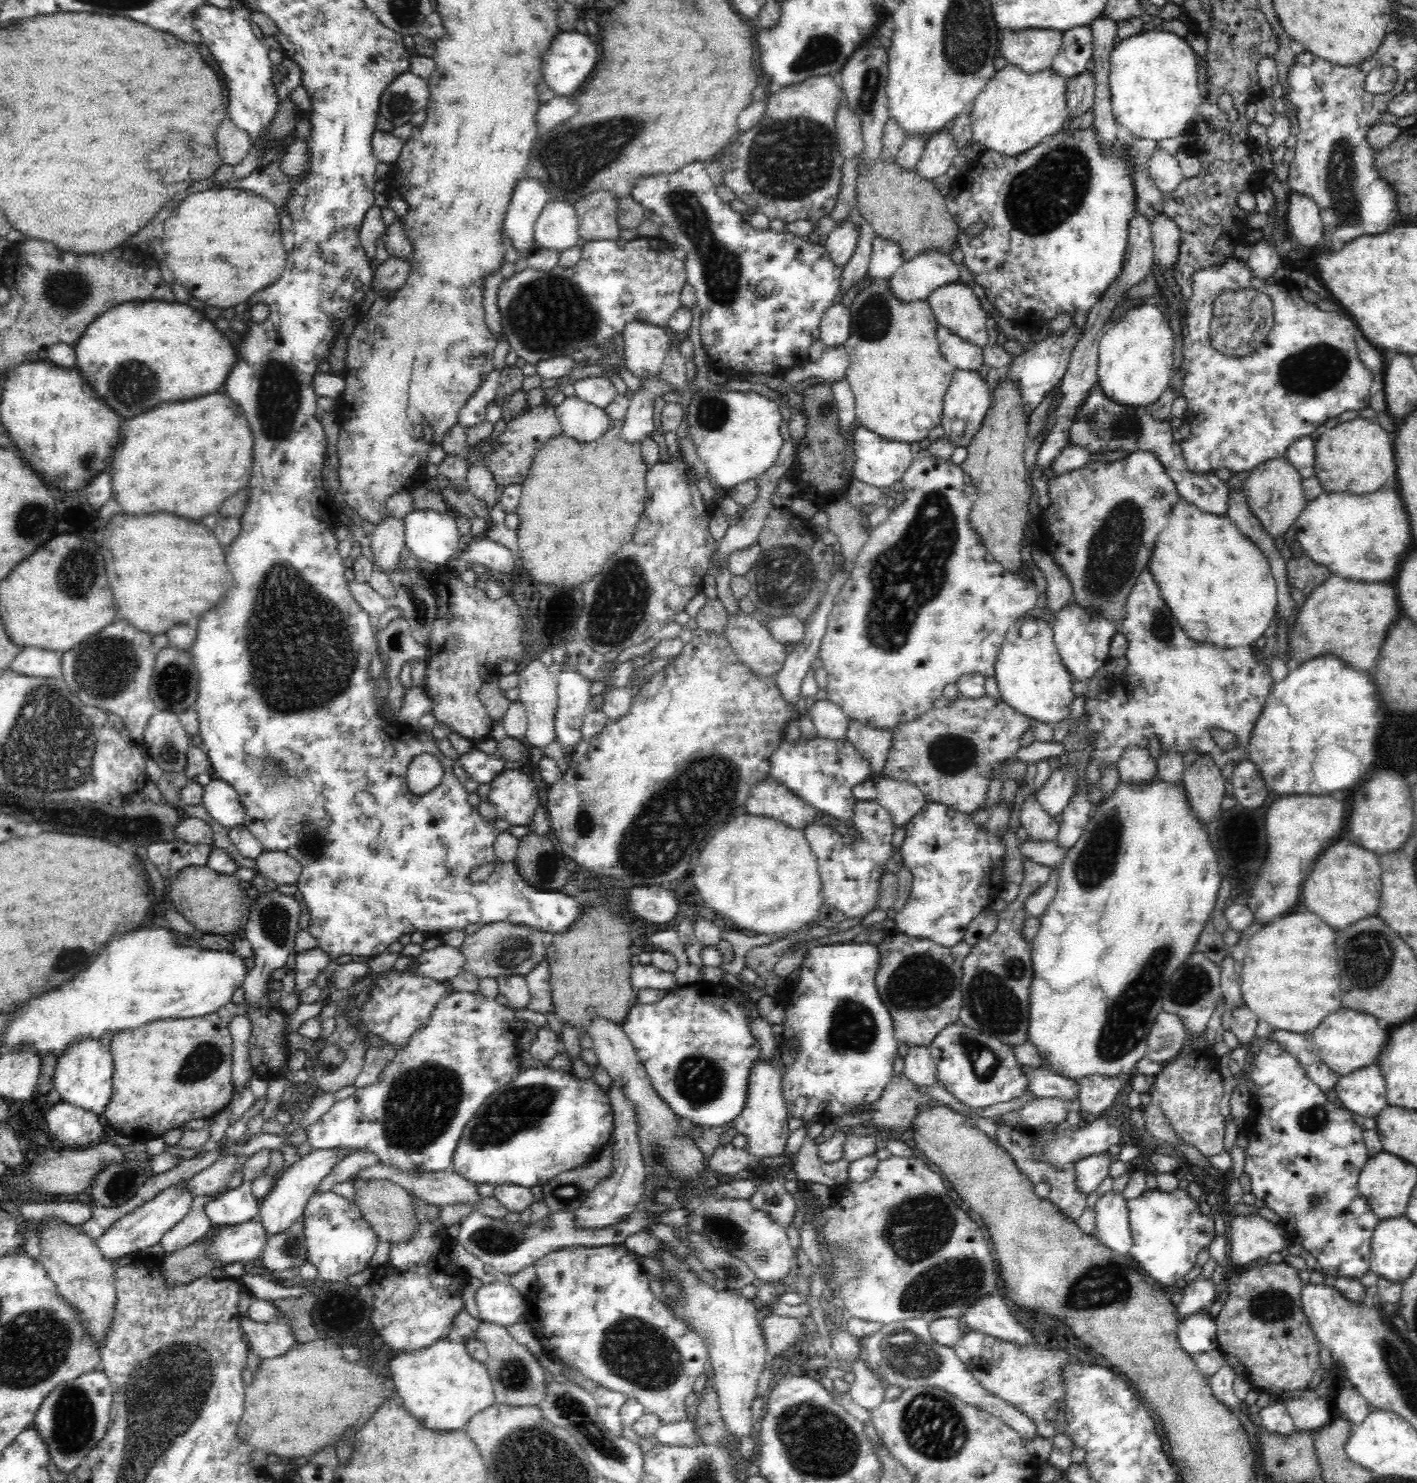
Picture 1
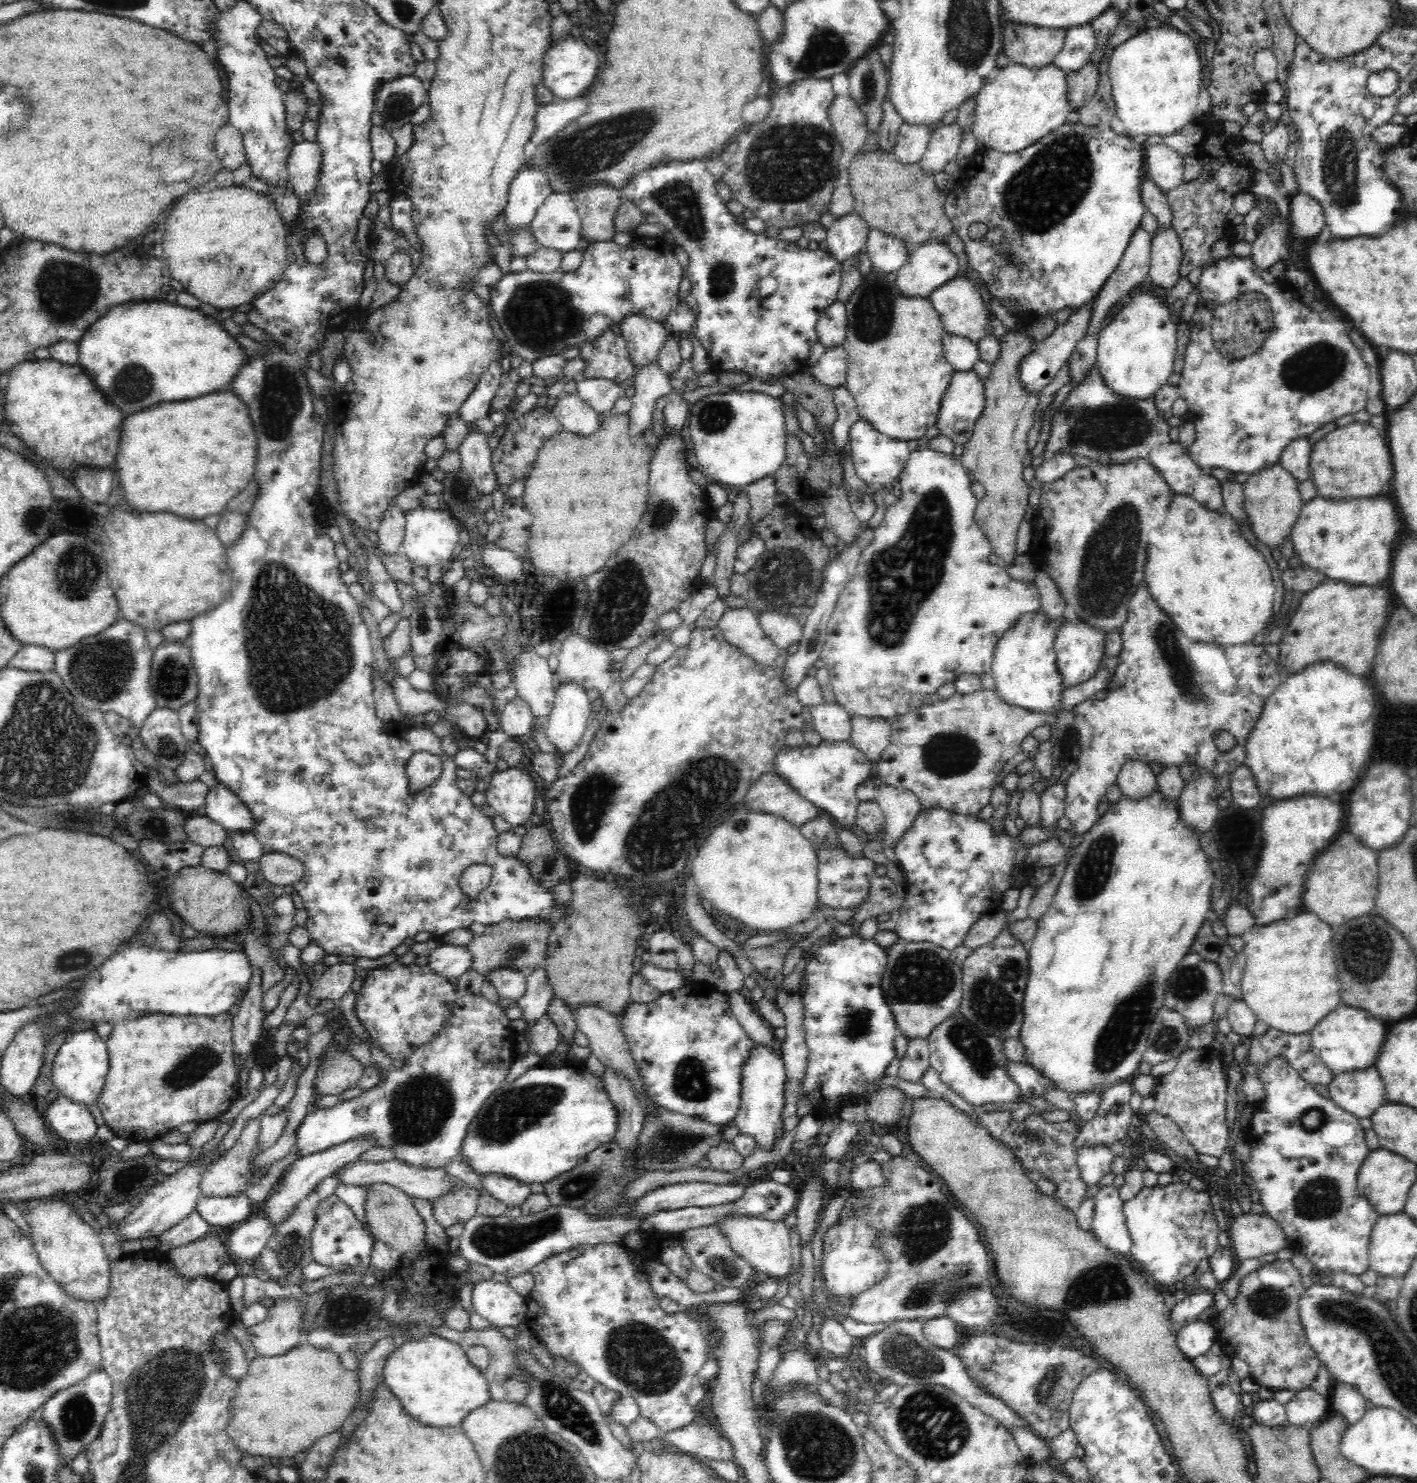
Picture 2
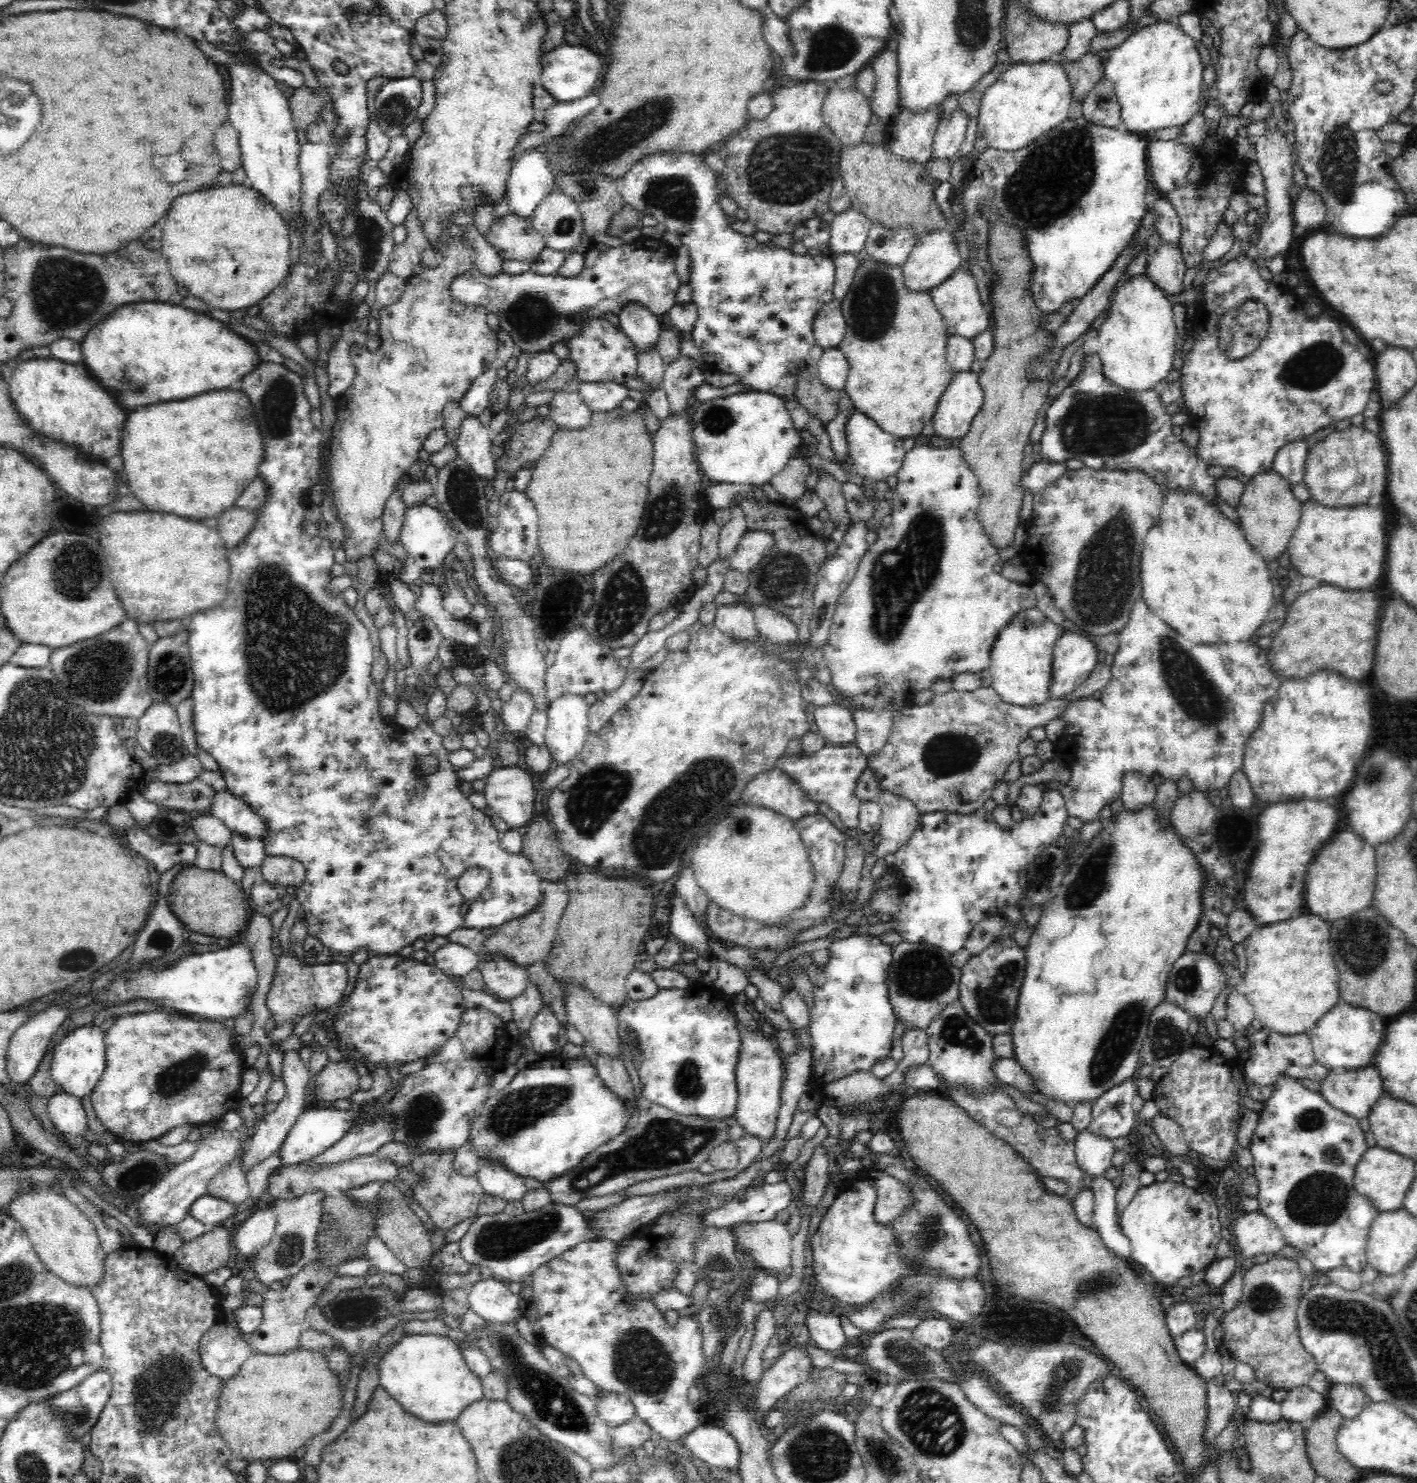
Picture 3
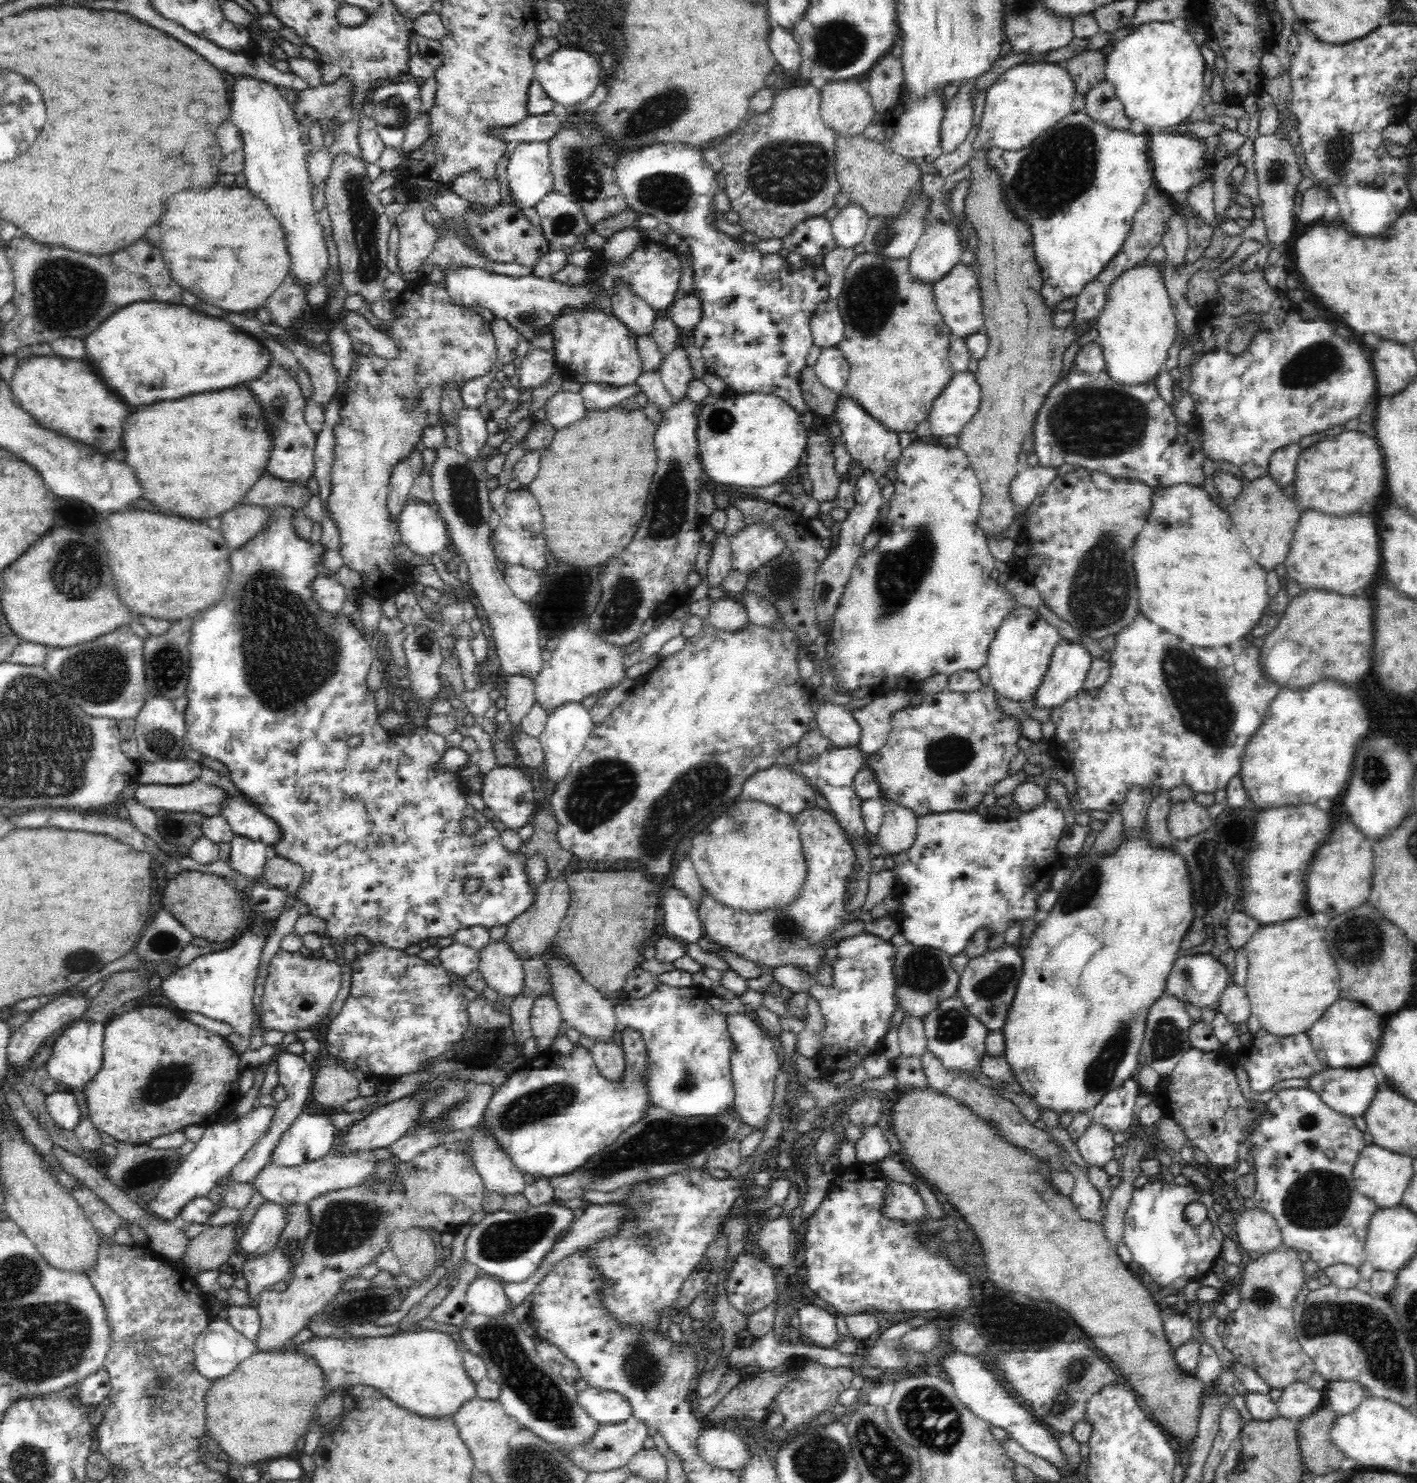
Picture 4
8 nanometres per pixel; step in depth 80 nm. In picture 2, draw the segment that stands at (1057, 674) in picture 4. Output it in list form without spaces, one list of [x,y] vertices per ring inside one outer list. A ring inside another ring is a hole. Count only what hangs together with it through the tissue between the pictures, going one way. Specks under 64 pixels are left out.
[[[1080,621],[1068,622],[1057,629],[1054,651],[1056,654],[1056,667],[1063,679],[1063,689],[1067,689],[1087,680],[1096,674],[1101,667],[1104,653],[1104,638],[1106,633],[1102,629],[1092,628],[1091,625]]]

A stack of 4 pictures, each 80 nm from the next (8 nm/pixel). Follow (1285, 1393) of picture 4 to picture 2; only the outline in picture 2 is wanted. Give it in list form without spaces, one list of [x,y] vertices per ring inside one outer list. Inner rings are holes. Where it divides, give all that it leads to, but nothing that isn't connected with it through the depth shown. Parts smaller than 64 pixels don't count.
[[[1312,1388],[1294,1392],[1284,1405],[1284,1410],[1287,1422],[1294,1426],[1314,1426],[1332,1412],[1328,1397],[1316,1393]]]

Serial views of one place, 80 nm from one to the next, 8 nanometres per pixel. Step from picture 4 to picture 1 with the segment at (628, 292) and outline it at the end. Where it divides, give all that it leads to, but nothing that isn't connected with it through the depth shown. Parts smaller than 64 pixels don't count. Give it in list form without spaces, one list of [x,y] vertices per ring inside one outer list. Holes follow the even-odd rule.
[[[632,320],[622,332],[625,366],[640,380],[661,375],[660,366],[671,344],[664,327]]]

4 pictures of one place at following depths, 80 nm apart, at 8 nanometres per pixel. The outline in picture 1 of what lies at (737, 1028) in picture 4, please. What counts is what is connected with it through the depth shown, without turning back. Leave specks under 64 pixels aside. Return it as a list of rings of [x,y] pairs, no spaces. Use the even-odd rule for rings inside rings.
[[[757,1058],[749,1072],[747,1100],[740,1115],[731,1123],[739,1134],[748,1139],[747,1152],[761,1159],[763,1156],[778,1156],[785,1152],[789,1136],[788,1109],[782,1089],[782,1073],[772,1061]]]

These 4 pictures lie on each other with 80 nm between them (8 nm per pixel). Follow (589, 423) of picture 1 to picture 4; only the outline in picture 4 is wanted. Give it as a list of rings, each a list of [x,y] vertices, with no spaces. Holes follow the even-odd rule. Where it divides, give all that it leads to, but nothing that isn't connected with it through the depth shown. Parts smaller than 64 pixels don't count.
[[[563,390],[549,398],[544,409],[545,421],[557,430],[578,423],[587,410],[579,393]]]

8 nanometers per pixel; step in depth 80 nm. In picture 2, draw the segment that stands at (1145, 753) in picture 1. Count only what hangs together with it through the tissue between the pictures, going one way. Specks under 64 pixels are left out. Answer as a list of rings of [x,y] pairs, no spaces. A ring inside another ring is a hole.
[[[1132,761],[1126,763],[1117,774],[1117,786],[1122,795],[1138,800],[1157,792],[1157,778],[1148,763]]]

